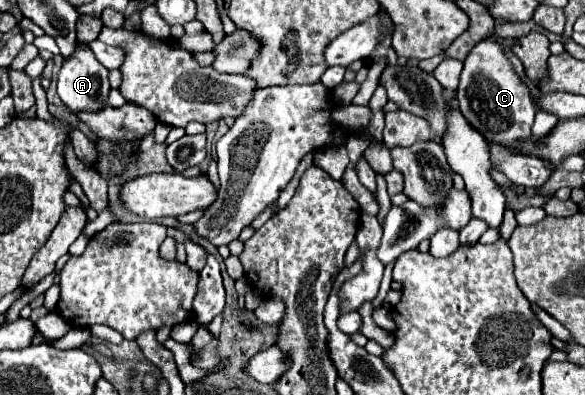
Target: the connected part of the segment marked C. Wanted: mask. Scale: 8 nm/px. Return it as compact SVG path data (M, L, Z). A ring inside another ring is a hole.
M495 35L479 41L465 59L457 101L465 119L469 119L469 123L473 123L473 127L477 127L477 131L481 131L481 135L491 143L521 143L531 137L535 107L531 103L529 89L513 71Z

